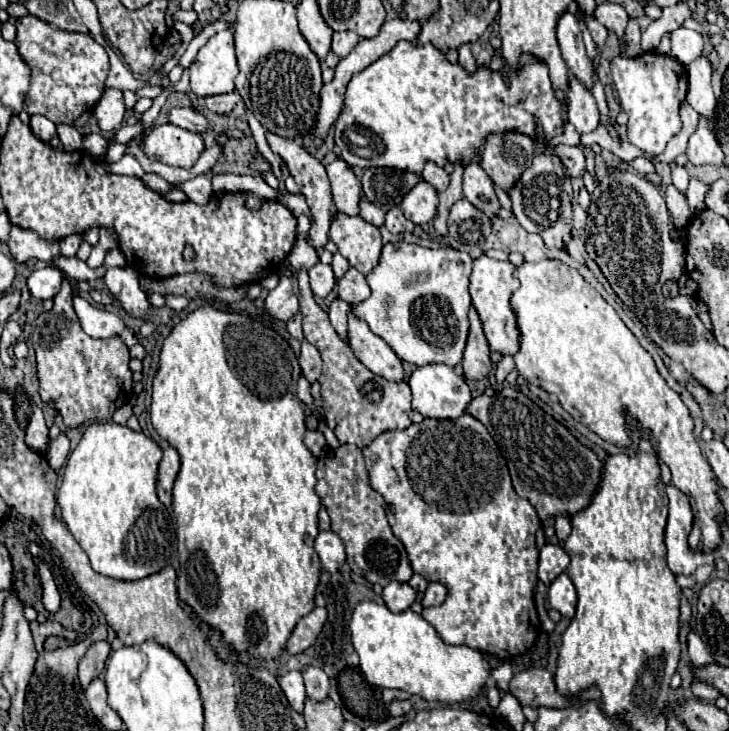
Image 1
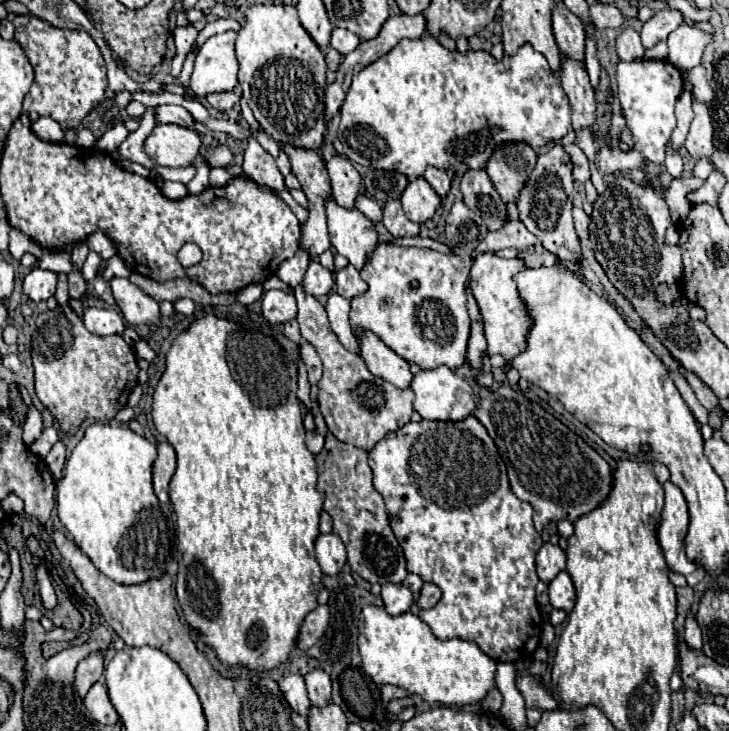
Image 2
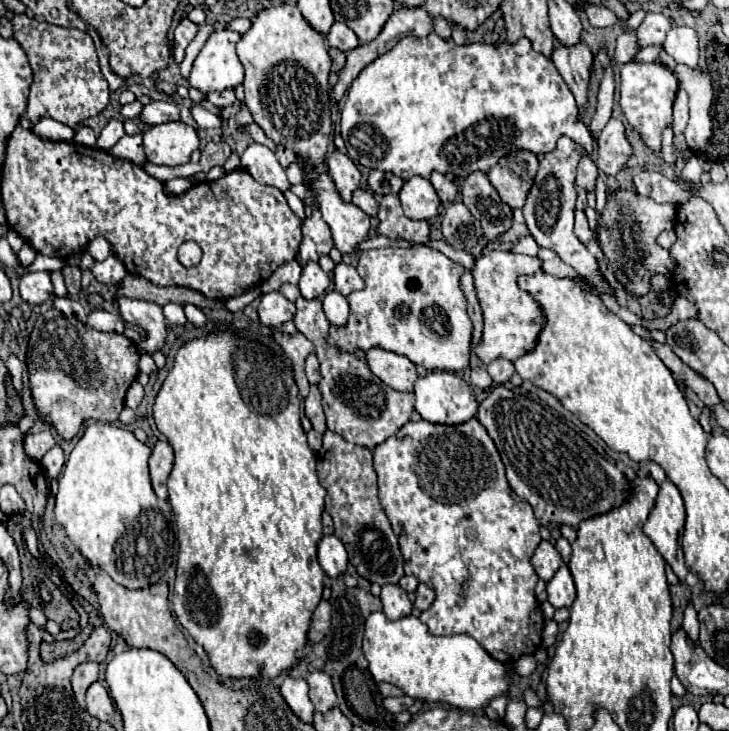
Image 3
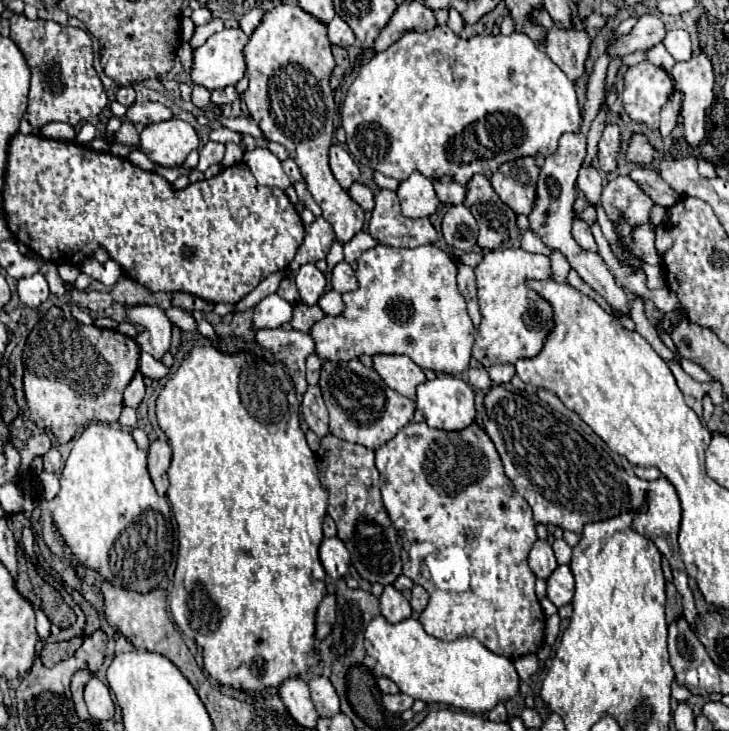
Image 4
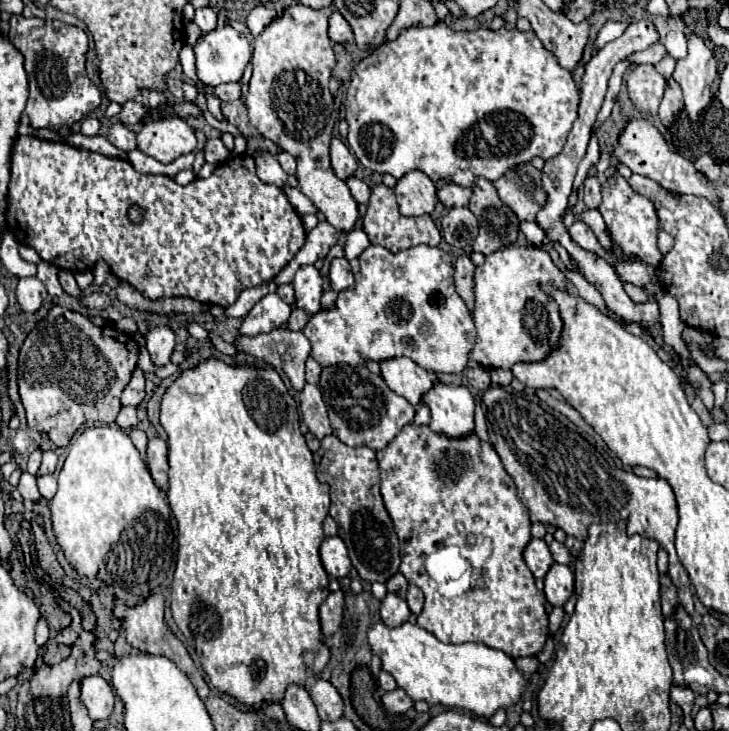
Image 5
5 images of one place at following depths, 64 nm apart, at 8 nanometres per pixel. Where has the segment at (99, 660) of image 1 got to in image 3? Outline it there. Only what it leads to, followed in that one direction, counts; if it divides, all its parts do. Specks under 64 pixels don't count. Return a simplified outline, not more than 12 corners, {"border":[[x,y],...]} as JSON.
{"border":[[96,662],[80,664],[72,674],[76,702],[86,708],[84,694],[98,678]]}

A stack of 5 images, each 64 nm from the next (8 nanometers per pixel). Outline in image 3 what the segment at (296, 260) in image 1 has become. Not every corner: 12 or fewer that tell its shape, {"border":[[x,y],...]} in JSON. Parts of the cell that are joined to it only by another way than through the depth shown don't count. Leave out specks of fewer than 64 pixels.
{"border":[[296,260],[282,264],[260,286],[262,294],[284,282],[298,284],[302,266]]}

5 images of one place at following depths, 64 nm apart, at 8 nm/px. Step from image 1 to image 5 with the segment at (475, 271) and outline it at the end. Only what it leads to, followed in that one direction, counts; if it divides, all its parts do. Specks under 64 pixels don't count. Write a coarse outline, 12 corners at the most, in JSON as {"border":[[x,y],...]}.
{"border":[[508,246],[474,272],[470,360],[540,362],[560,340],[548,252]]}

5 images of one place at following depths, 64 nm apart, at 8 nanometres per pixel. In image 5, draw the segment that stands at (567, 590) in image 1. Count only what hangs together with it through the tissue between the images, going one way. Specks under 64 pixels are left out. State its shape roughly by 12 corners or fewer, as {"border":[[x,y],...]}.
{"border":[[552,564],[544,594],[552,606],[564,606],[574,590],[570,566]]}

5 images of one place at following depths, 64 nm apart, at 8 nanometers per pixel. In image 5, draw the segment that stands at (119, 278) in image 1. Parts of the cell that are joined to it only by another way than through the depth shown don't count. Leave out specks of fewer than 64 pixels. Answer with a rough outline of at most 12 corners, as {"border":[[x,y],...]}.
{"border":[[158,326],[146,334],[156,366],[166,366],[174,352],[174,332]]}

